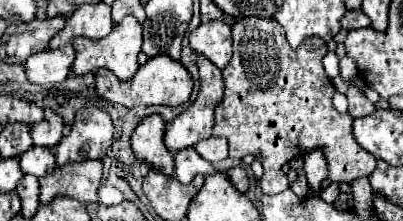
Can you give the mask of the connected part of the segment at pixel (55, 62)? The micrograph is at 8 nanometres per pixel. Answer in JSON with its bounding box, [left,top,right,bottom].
[24,44,74,86]

